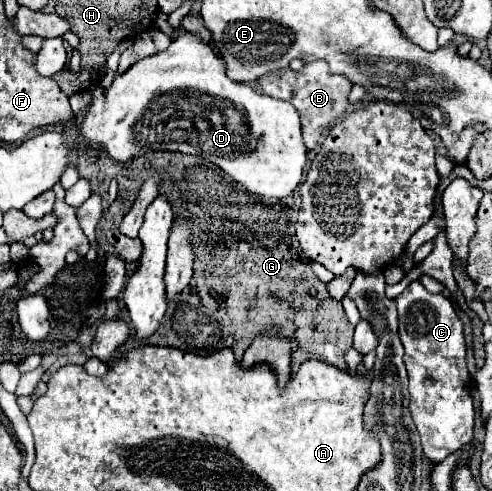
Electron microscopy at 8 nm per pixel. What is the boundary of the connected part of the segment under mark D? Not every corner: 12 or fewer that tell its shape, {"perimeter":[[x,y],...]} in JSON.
{"perimeter":[[190,33],[90,93],[82,147],[198,155],[288,199],[300,113]]}

